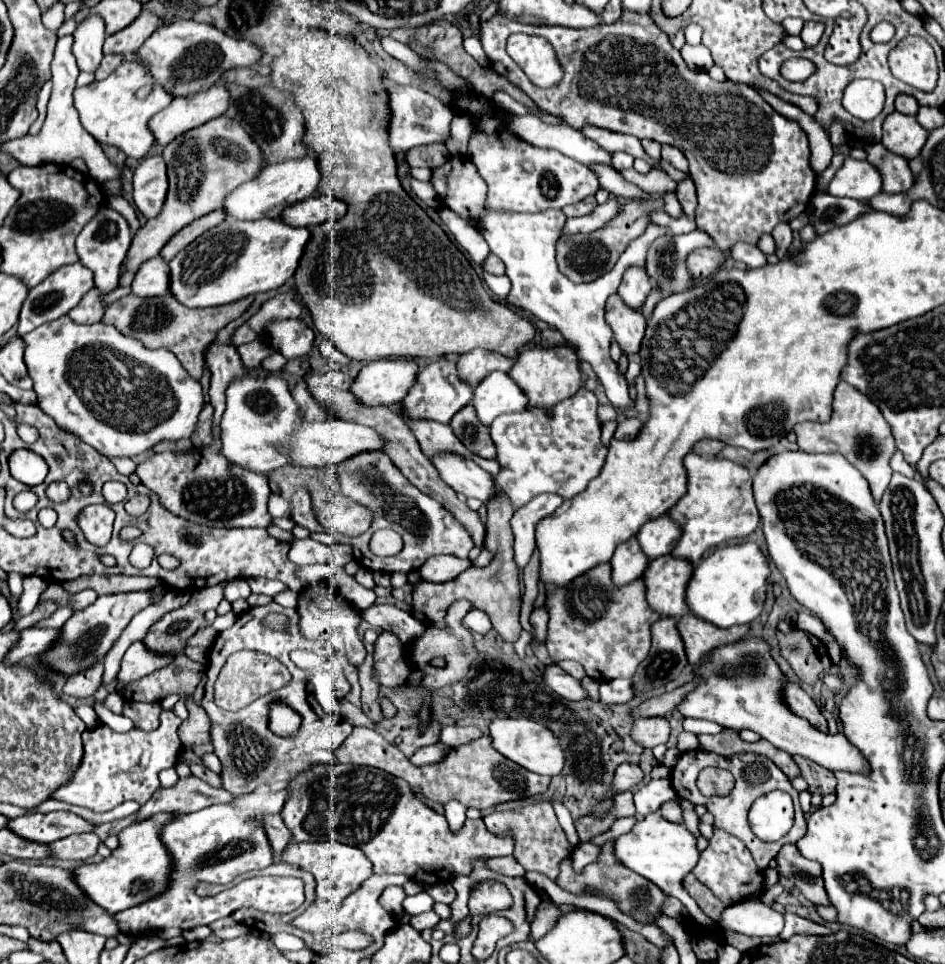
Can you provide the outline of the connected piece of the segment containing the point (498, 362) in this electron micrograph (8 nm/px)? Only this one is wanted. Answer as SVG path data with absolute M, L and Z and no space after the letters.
M472 350L468 354L462 354L456 362L458 366L458 376L464 382L470 382L470 386L476 386L484 376L488 376L494 370L502 370L508 372L512 368L512 360L496 354L496 352L488 352L488 350Z

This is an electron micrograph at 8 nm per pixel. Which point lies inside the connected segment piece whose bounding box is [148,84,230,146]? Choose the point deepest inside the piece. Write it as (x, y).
(183, 114)

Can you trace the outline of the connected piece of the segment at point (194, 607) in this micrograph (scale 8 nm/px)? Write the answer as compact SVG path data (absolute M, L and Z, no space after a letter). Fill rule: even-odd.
M220 582L218 586L212 586L212 588L202 588L202 590L194 590L192 596L190 596L190 602L178 610L172 610L168 614L164 614L156 624L150 626L150 630L146 632L142 644L146 644L146 648L150 652L156 652L156 654L180 654L184 652L186 648L186 642L188 638L192 638L204 624L204 612L210 610L210 608L216 608L220 604L220 600L224 598L224 588L226 588L228 582Z

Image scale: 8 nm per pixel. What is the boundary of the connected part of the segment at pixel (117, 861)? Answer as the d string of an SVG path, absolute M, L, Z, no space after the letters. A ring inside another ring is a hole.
M156 814L150 820L136 822L124 828L118 834L118 840L120 840L118 848L114 848L108 858L102 858L102 862L84 864L72 870L76 886L90 900L94 900L94 904L102 906L108 914L126 910L126 906L142 904L148 898L160 894L168 884L170 856L166 854L166 848L158 838L158 830L172 818L174 818L172 814Z

